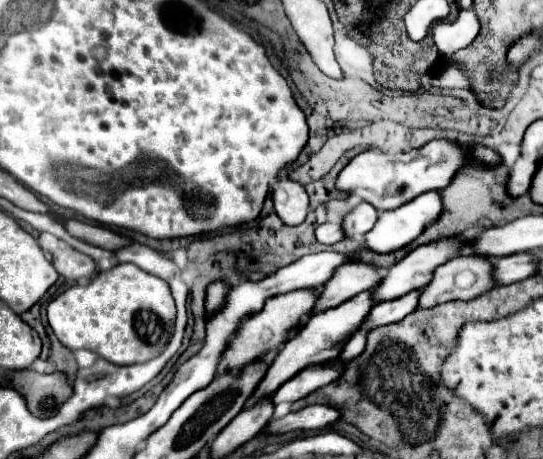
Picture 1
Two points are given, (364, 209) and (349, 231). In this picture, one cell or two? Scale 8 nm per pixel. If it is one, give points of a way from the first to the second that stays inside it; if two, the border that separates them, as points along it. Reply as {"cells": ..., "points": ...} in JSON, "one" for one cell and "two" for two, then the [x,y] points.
{"cells":"one","points":[[349,220]]}

